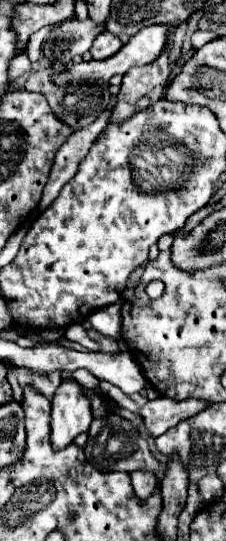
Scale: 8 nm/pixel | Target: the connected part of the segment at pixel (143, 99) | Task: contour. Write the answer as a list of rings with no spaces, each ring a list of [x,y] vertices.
[[[170,35],[168,39],[168,51],[164,51],[164,55],[156,59],[156,63],[150,63],[148,67],[134,67],[124,75],[110,123],[120,123],[128,119],[132,113],[142,111],[144,107],[150,107],[160,99],[170,75],[168,53],[172,49],[172,37],[174,35]]]

